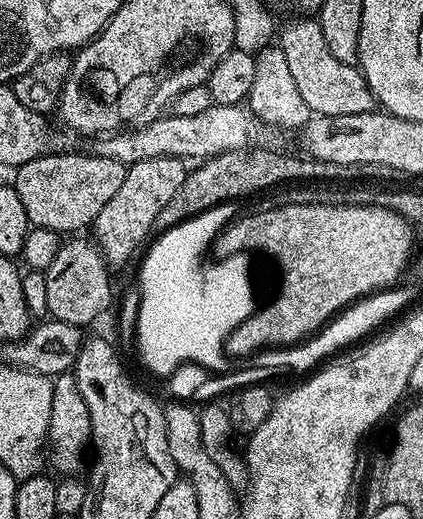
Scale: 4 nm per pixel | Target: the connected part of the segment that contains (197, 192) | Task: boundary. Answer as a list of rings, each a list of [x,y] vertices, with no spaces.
[[[249,148],[247,150],[231,150],[225,154],[215,154],[212,158],[203,159],[200,166],[189,169],[186,180],[182,180],[182,188],[174,192],[170,204],[158,212],[158,220],[154,220],[153,231],[157,235],[168,229],[190,220],[200,213],[224,203],[235,203],[235,198],[244,198],[247,194],[256,194],[267,186],[276,186],[279,182],[288,182],[291,178],[344,178],[350,174],[349,167],[339,166],[333,162],[318,162],[311,156],[304,158],[287,158],[284,154],[267,154],[264,150]]]

